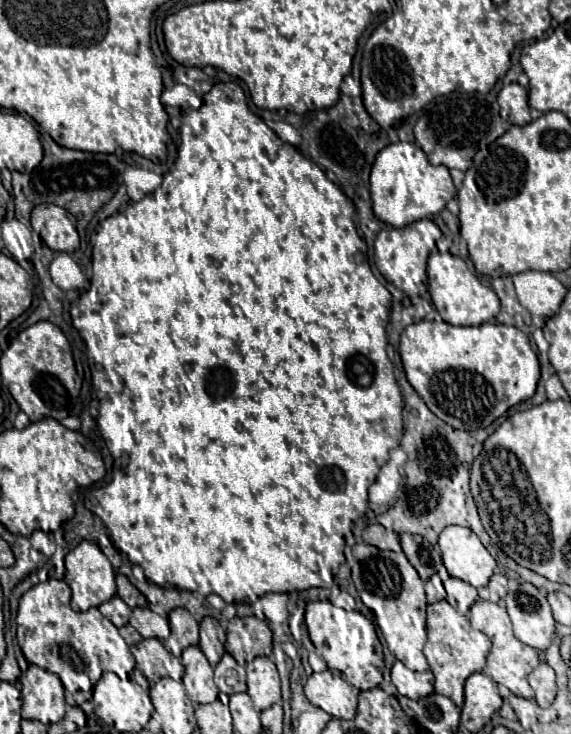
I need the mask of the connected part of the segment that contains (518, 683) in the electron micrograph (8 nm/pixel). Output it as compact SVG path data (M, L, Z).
M478 599L478 601L470 607L468 613L470 613L468 617L470 617L472 627L478 629L478 631L482 631L484 635L488 635L488 637L492 639L492 649L490 649L490 653L488 653L488 661L486 661L486 667L482 669L482 673L488 675L488 677L492 677L496 683L506 685L514 695L532 699L532 697L534 697L534 691L532 691L532 687L528 685L528 679L526 679L526 677L528 677L528 673L530 673L532 669L538 667L538 651L532 649L532 647L528 647L528 645L524 645L520 639L514 637L510 617L508 617L506 609L500 607L498 603Z

